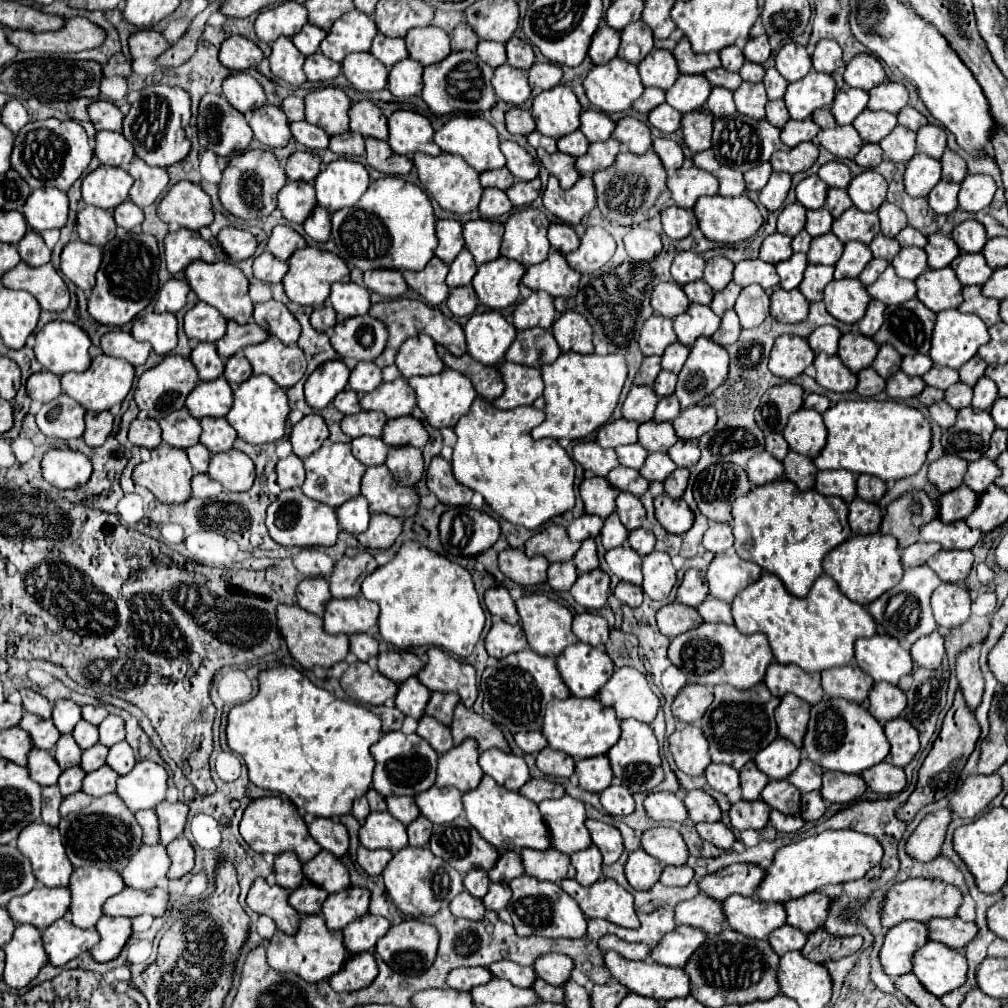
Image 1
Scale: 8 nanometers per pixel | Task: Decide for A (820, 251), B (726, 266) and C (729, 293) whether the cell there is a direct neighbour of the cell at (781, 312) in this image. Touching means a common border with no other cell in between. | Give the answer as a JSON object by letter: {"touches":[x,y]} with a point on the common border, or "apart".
{"A":"apart","B":"apart","C":"apart"}

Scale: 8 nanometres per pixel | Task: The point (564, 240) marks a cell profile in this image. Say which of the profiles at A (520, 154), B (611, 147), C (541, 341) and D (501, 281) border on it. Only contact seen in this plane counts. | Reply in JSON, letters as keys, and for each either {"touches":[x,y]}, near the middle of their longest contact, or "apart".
{"A":"apart","B":"apart","C":"apart","D":"apart"}

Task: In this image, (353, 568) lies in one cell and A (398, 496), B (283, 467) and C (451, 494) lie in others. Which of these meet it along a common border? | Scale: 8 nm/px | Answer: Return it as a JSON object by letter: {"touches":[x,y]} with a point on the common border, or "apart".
{"A":"apart","B":"apart","C":"apart"}

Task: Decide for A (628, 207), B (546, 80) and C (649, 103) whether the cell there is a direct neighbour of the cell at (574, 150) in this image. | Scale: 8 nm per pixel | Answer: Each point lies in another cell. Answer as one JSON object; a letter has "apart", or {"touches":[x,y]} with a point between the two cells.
{"A":"apart","B":"apart","C":"apart"}

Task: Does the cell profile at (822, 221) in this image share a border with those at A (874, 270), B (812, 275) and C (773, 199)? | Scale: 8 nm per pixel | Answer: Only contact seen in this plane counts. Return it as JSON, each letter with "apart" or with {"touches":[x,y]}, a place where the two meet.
{"A":"apart","B":"apart","C":"apart"}

